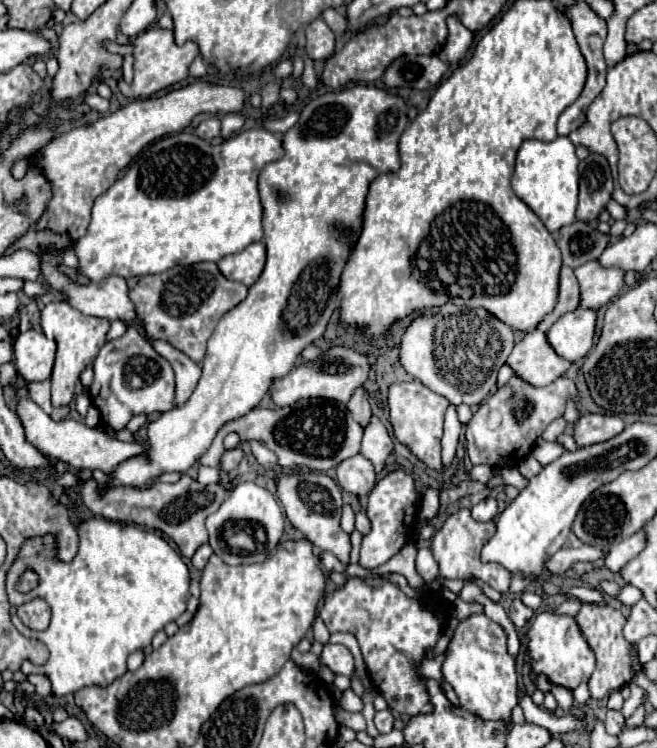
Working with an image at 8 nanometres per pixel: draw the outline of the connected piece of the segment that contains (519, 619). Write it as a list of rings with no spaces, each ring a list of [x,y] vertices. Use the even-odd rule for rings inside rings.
[[[516,598],[516,600],[512,602],[510,610],[508,610],[508,616],[510,616],[510,620],[516,624],[516,628],[524,628],[524,626],[530,622],[530,618],[534,616],[534,612]]]

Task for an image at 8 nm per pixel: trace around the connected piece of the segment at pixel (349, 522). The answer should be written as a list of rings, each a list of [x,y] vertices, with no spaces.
[[[344,504],[342,508],[340,526],[345,532],[352,534],[352,530],[354,530],[354,510],[352,510],[350,504]]]

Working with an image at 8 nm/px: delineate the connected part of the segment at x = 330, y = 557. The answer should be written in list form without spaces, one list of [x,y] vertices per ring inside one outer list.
[[[322,552],[320,556],[322,556],[322,566],[324,566],[328,572],[330,572],[330,570],[334,570],[334,572],[342,572],[342,570],[344,570],[344,564],[342,564],[334,554]]]

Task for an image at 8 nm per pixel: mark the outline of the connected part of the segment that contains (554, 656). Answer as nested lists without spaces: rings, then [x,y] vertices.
[[[542,612],[534,618],[528,632],[528,648],[532,654],[532,668],[536,674],[546,674],[554,684],[574,690],[580,682],[588,682],[594,672],[594,652],[582,638],[572,616],[556,616],[554,612]]]

